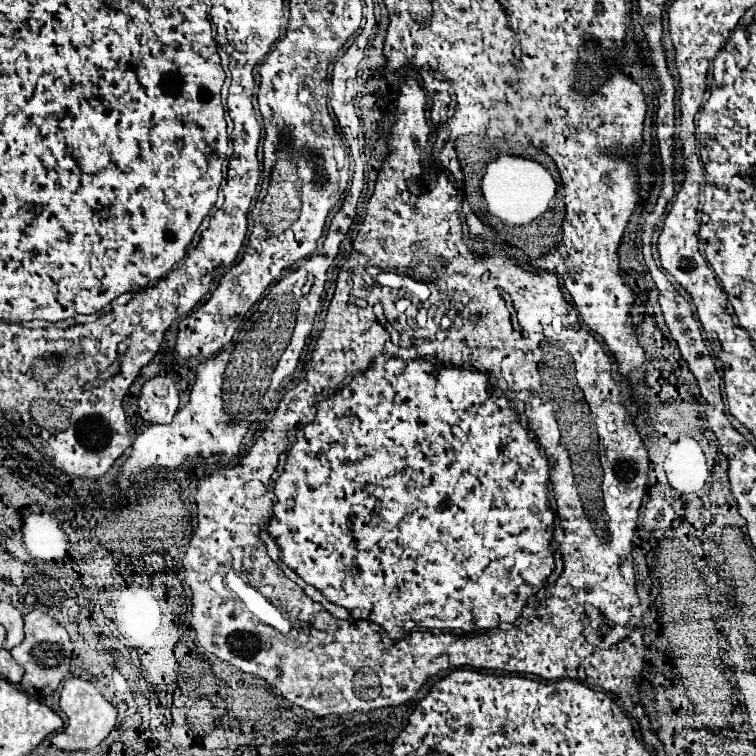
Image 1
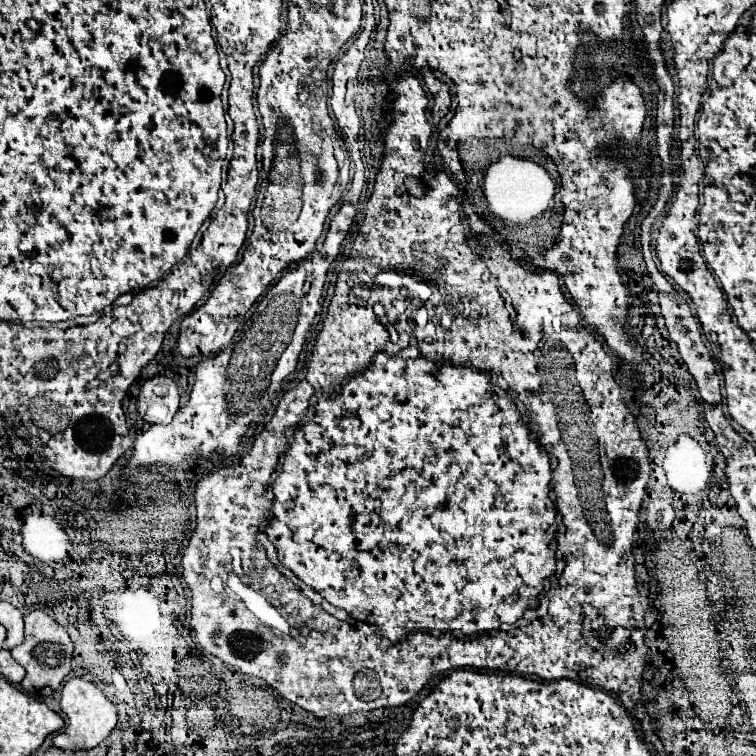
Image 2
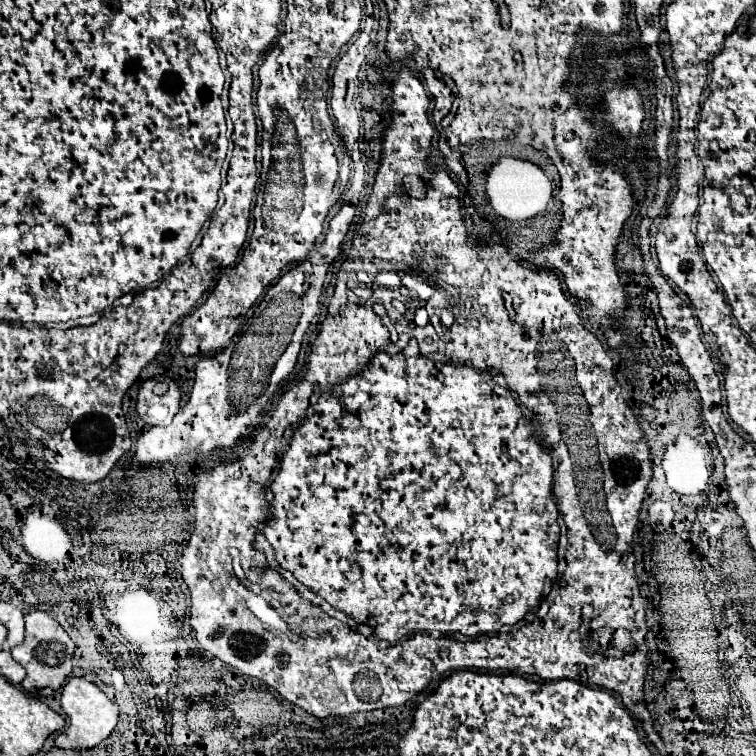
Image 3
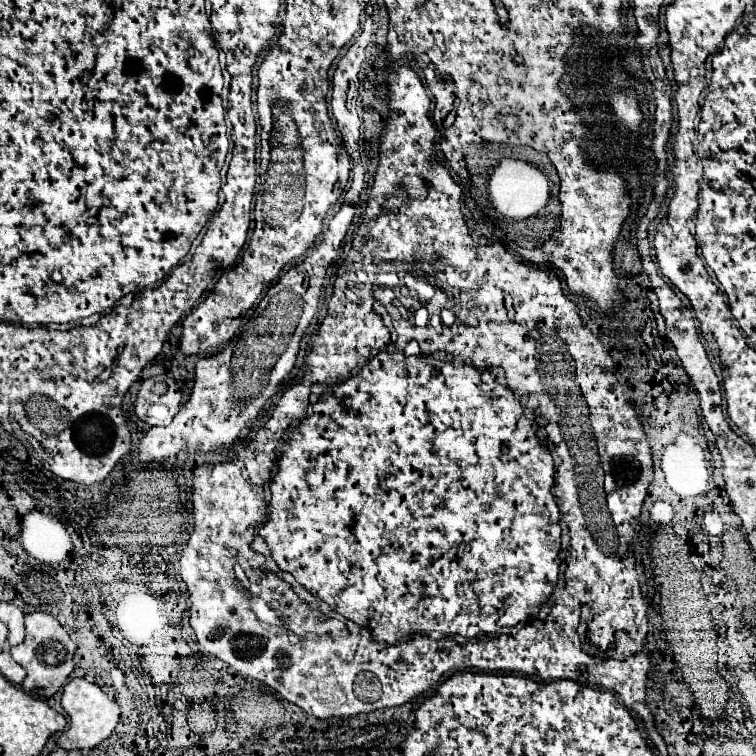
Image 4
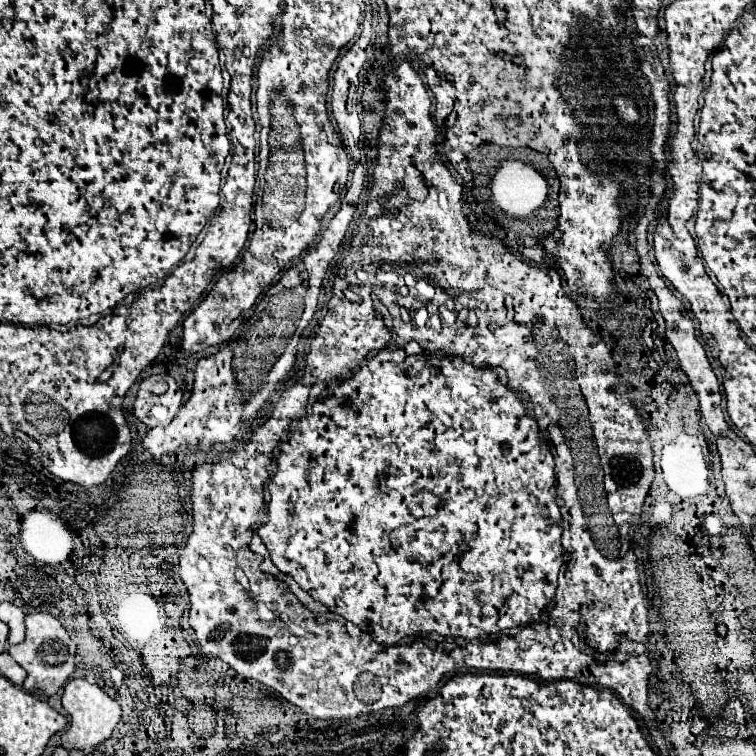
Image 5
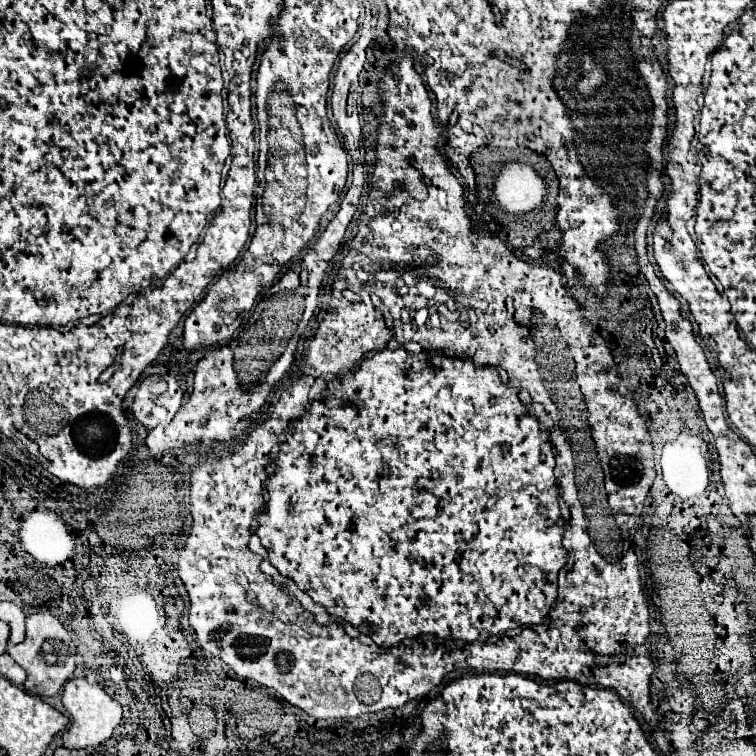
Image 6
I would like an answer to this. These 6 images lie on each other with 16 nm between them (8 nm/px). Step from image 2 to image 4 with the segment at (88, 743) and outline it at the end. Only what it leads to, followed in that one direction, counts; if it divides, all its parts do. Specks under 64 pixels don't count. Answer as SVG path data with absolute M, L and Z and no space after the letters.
M72 678L62 692L62 708L68 714L68 728L58 736L56 744L64 750L90 750L96 748L102 740L106 740L118 724L120 708L114 700L110 700L96 684L84 678Z

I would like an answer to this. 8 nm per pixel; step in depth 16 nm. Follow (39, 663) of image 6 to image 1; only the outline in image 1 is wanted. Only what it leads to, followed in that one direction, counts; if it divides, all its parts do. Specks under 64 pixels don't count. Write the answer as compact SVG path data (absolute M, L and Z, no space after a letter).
M40 610L24 614L24 640L16 648L12 648L12 658L16 660L16 664L24 668L24 676L20 680L22 690L32 698L50 696L58 688L62 678L68 674L70 652L72 642L60 622L56 622L52 616Z

